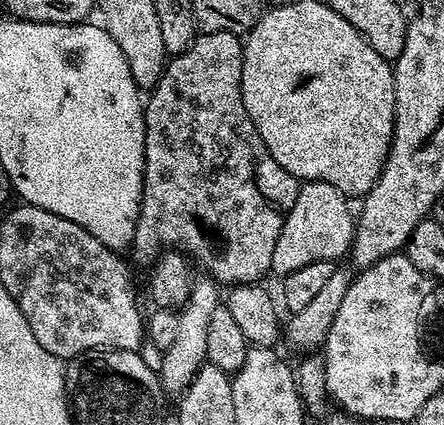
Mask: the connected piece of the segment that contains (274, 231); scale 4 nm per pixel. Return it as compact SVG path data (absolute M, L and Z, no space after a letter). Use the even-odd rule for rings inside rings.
M207 32L198 35L187 51L172 57L166 63L159 82L153 85L144 101L145 109L145 181L141 191L140 223L145 224L170 249L184 254L190 261L201 263L200 271L216 280L218 285L256 284L271 272L271 257L275 254L275 242L279 242L279 230L283 230L285 216L295 206L299 182L267 150L263 138L259 138L259 130L255 130L255 122L247 114L247 106L243 106L241 79L243 78L243 40L236 32Z

